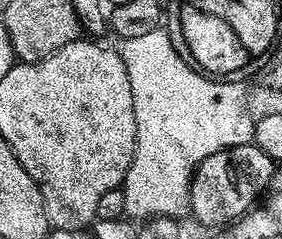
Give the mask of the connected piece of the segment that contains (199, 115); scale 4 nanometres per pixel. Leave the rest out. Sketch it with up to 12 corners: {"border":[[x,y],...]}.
{"border":[[160,28],[121,42],[131,220],[178,219],[191,178],[248,145],[248,87]]}

